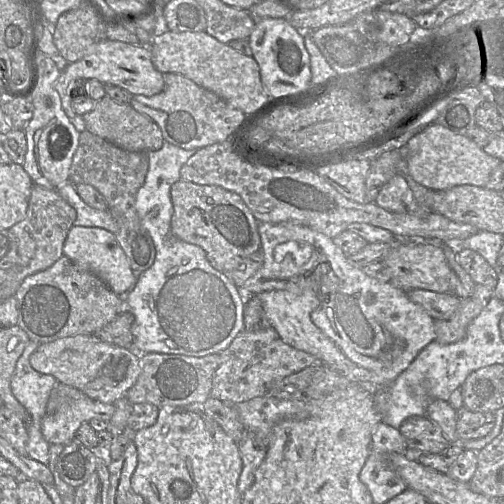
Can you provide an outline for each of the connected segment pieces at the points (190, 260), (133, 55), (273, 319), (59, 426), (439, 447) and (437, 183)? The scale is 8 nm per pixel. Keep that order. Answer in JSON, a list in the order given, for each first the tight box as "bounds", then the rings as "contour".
[{"bounds":[125,140,245,357],"contour":[[[164,140],[160,150],[147,152],[148,172],[144,184],[136,194],[135,208],[144,229],[150,234],[156,249],[153,265],[137,278],[135,286],[125,295],[125,309],[134,315],[131,332],[134,338],[131,350],[135,354],[163,353],[203,357],[225,350],[234,338],[244,330],[245,299],[238,287],[208,261],[206,252],[199,246],[184,242],[171,232],[173,204],[171,186],[181,179],[180,170],[197,150],[186,150]]]},{"bounds":[56,39,165,133],"contour":[[[99,39],[82,59],[67,64],[56,82],[62,108],[79,133],[86,130],[86,123],[83,115],[78,115],[72,107],[73,89],[78,80],[88,79],[97,79],[103,84],[122,87],[132,95],[154,96],[165,88],[164,75],[154,67],[149,46],[136,46],[121,41]]]},{"bounds":[255,289,353,371],"contour":[[[305,289],[301,295],[287,290],[271,290],[255,295],[262,304],[267,325],[274,328],[281,339],[295,349],[315,356],[331,371],[348,369],[353,362],[327,337],[311,320],[310,314],[318,308],[320,301],[312,289]]]},{"bounds":[41,395,114,445],"contour":[[[85,395],[63,403],[53,413],[46,413],[42,419],[41,432],[49,444],[67,445],[75,439],[82,423],[95,418],[109,422],[114,412],[114,404],[103,403]]]},{"bounds":[399,416,450,453],"contour":[[[428,416],[407,418],[401,424],[399,431],[408,446],[420,452],[440,453],[450,445],[441,428]]]},{"bounds":[406,124,502,190],"contour":[[[434,124],[416,134],[406,146],[406,163],[412,178],[431,190],[446,190],[460,185],[484,187],[502,161],[487,154],[470,137]]]}]

